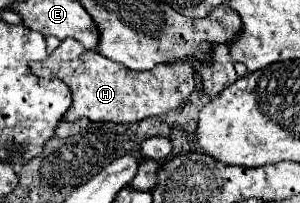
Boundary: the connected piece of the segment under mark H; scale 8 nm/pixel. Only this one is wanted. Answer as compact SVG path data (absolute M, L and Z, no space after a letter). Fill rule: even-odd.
M65 38L43 64L53 78L63 80L73 92L73 106L65 114L67 122L75 122L85 116L91 122L131 124L179 108L195 90L195 70L189 62L159 64L153 70L137 72L111 62L97 50L83 48L83 44L73 38Z

